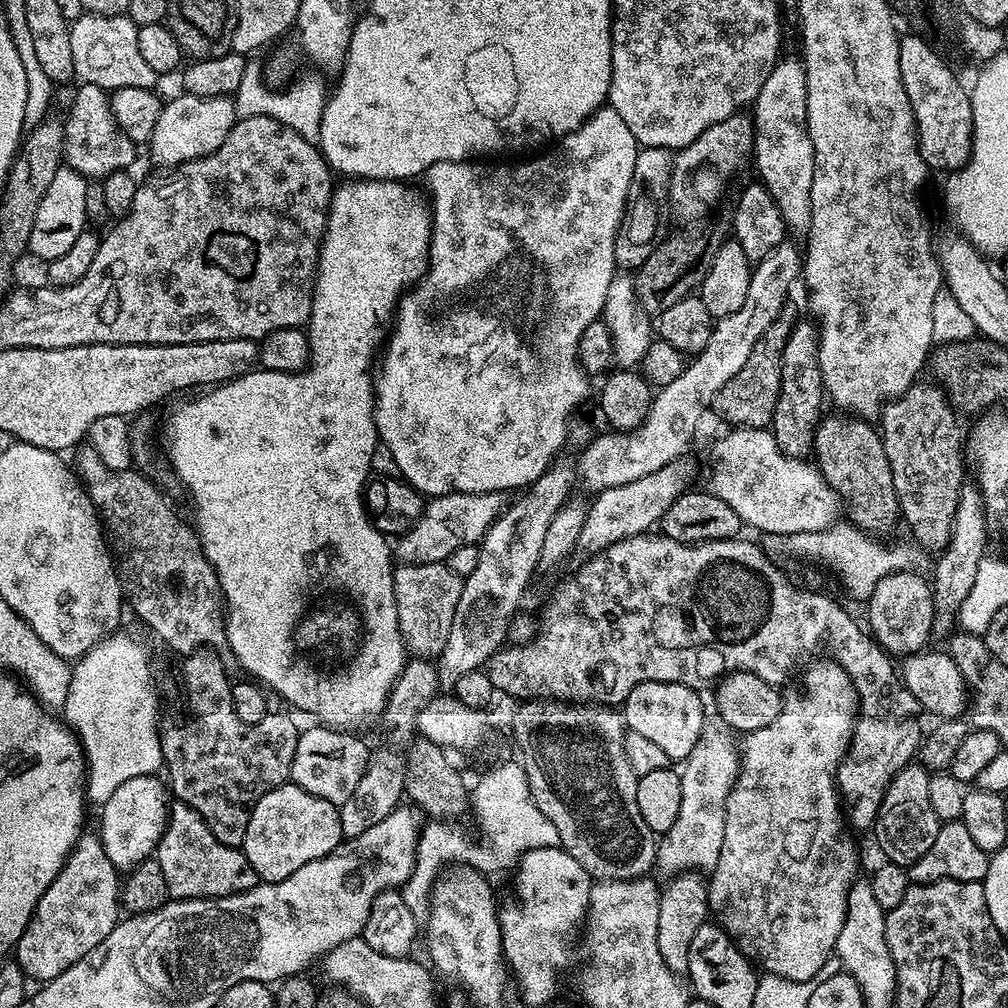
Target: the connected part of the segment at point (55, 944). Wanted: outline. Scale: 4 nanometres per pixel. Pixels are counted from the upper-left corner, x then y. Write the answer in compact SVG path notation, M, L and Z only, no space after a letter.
M81 831L62 870L50 882L46 894L42 894L22 938L16 943L15 963L29 981L47 982L70 970L74 962L86 958L98 942L105 940L121 919L121 881L117 868L107 857L101 837L95 831L88 831Z

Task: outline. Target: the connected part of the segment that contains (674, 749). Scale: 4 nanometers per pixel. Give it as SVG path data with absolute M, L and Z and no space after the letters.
M642 682L630 690L622 705L627 731L643 734L667 754L669 761L683 762L694 750L706 723L701 693L695 688L674 682Z

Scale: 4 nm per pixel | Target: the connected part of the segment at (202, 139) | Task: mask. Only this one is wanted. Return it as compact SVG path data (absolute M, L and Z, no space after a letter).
M179 94L172 101L165 103L158 114L158 123L154 126L154 134L150 141L152 160L156 164L164 164L165 169L174 168L177 164L185 164L208 156L230 134L237 122L236 101L232 96L189 96Z

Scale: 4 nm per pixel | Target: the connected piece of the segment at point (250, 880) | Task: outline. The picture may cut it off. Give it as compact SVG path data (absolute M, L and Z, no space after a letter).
M179 802L171 805L168 823L155 849L154 859L162 866L169 897L174 900L215 900L218 896L233 896L245 892L258 883L254 866L250 866L243 850L218 842L218 838L214 838L210 826L206 826L203 818L190 806Z

